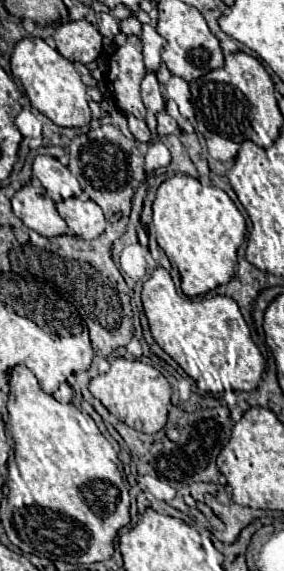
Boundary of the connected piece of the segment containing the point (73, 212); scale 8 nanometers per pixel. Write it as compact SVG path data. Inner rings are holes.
M84 192L81 197L69 198L71 199L54 201L55 205L57 204L57 211L65 219L67 227L73 229L75 235L85 241L99 237L105 231L105 217L103 217L101 207L87 198Z

